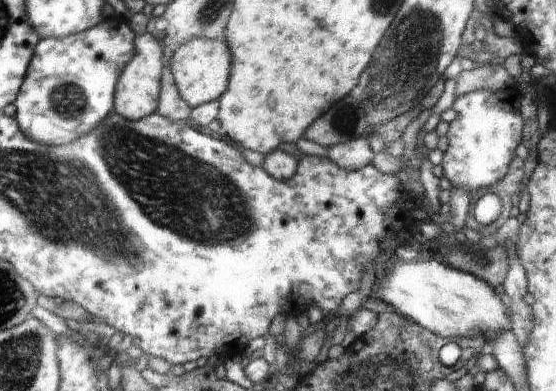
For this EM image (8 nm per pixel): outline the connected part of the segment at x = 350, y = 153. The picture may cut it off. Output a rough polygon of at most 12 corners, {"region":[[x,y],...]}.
{"region":[[366,136],[329,147],[329,159],[348,171],[370,164]]}

